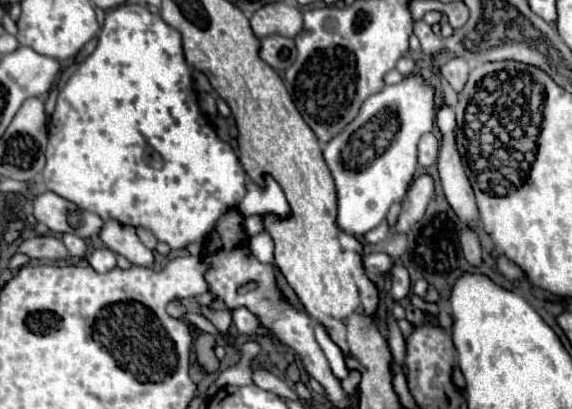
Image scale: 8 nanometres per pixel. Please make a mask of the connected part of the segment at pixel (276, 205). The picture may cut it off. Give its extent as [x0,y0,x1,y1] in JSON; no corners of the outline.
[238,176,290,218]

